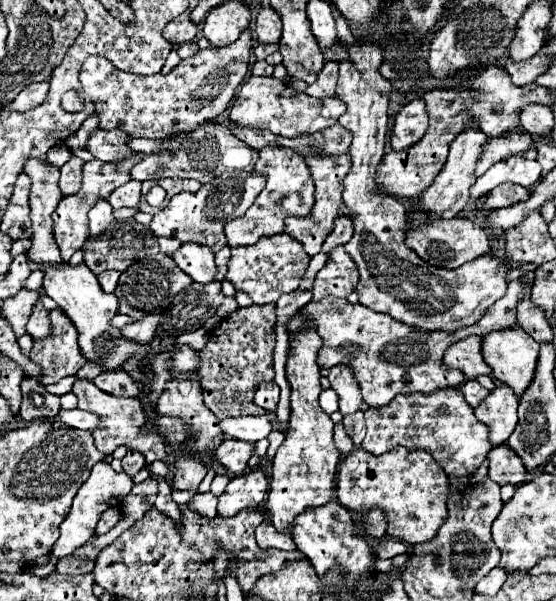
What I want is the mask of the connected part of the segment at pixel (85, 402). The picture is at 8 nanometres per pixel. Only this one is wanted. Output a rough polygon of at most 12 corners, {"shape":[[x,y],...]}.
{"shape":[[76,379],[78,409],[98,415],[98,451],[120,445],[146,463],[166,457],[164,435],[146,429],[138,399],[110,397]]}

